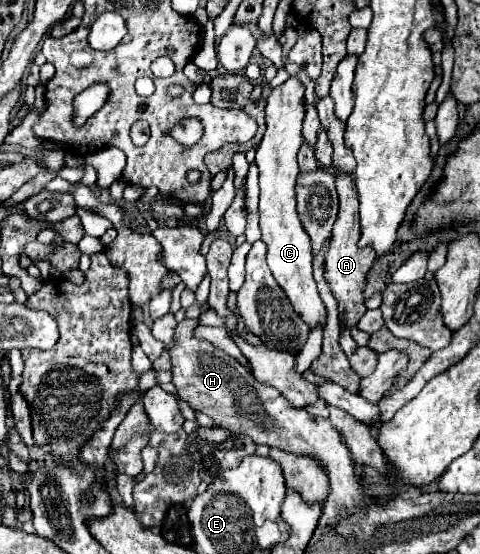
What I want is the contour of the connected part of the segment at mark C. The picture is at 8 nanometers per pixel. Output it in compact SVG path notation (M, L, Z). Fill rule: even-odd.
M289 77L283 85L275 87L267 99L265 119L267 131L257 149L257 167L259 167L259 215L261 215L261 241L267 245L267 265L277 281L277 285L285 291L291 301L295 313L309 325L309 329L327 325L327 309L319 297L315 279L313 279L313 253L311 241L295 209L295 184L299 174L297 151L303 143L301 123L305 117L303 105L305 87L299 77Z

